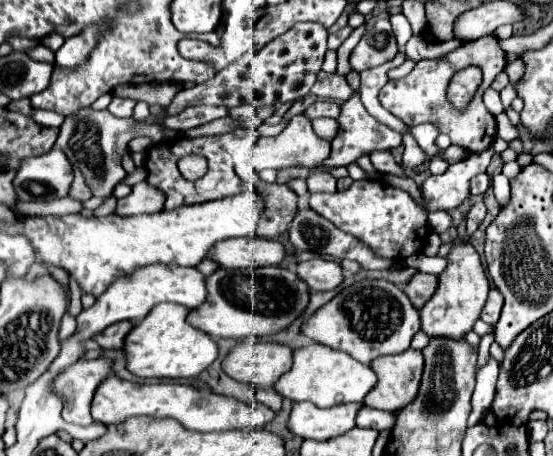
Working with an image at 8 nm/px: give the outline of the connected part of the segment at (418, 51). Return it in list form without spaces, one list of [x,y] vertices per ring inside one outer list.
[[[414,36],[406,44],[404,54],[406,54],[406,58],[410,58],[414,62],[420,62],[422,58],[438,58],[442,54],[448,54],[450,50],[454,50],[458,46],[460,46],[458,40],[448,40],[448,42],[440,42],[440,44],[428,44],[422,36]]]

